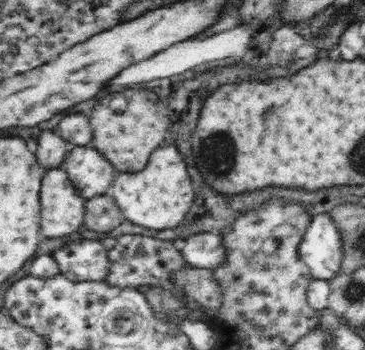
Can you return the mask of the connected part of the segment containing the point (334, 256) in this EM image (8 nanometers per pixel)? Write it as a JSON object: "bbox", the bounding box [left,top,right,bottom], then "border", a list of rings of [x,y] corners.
{"bbox":[298,214,342,280],"border":[[[328,214],[311,217],[298,248],[300,258],[311,268],[313,279],[331,280],[338,275],[342,258],[340,235]]]}

